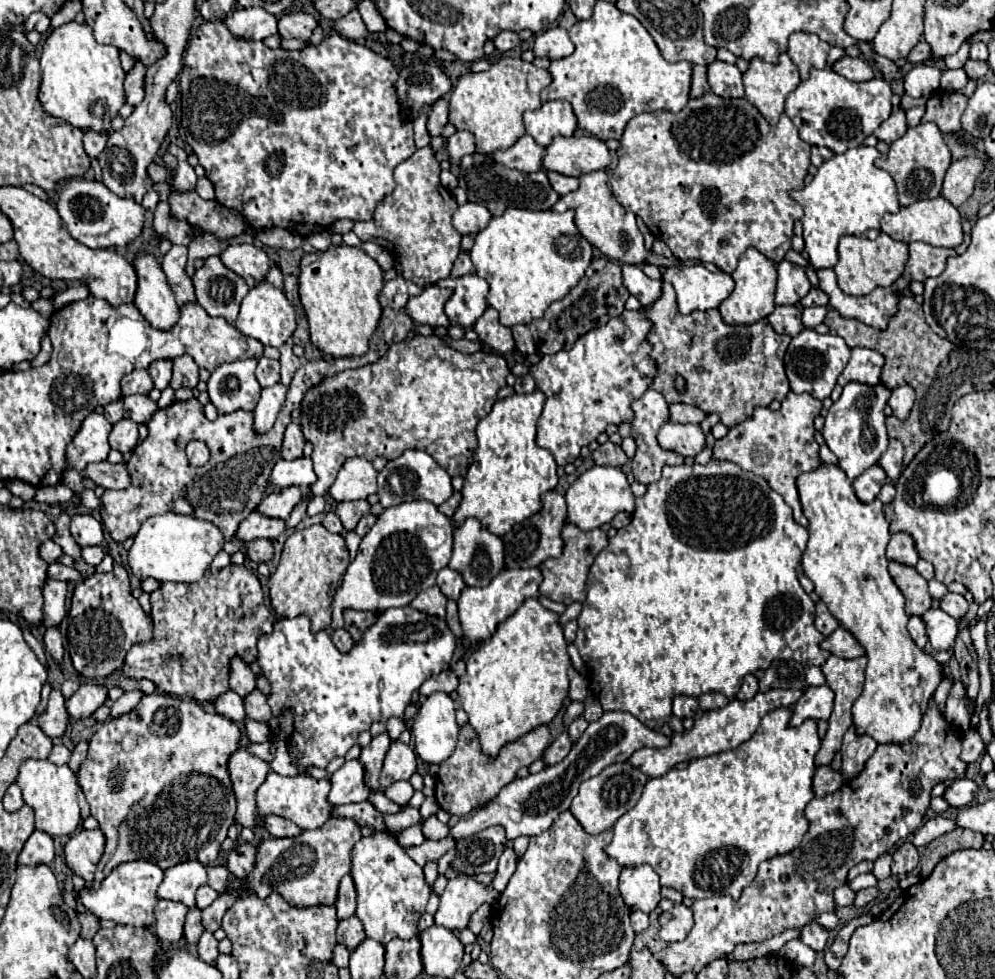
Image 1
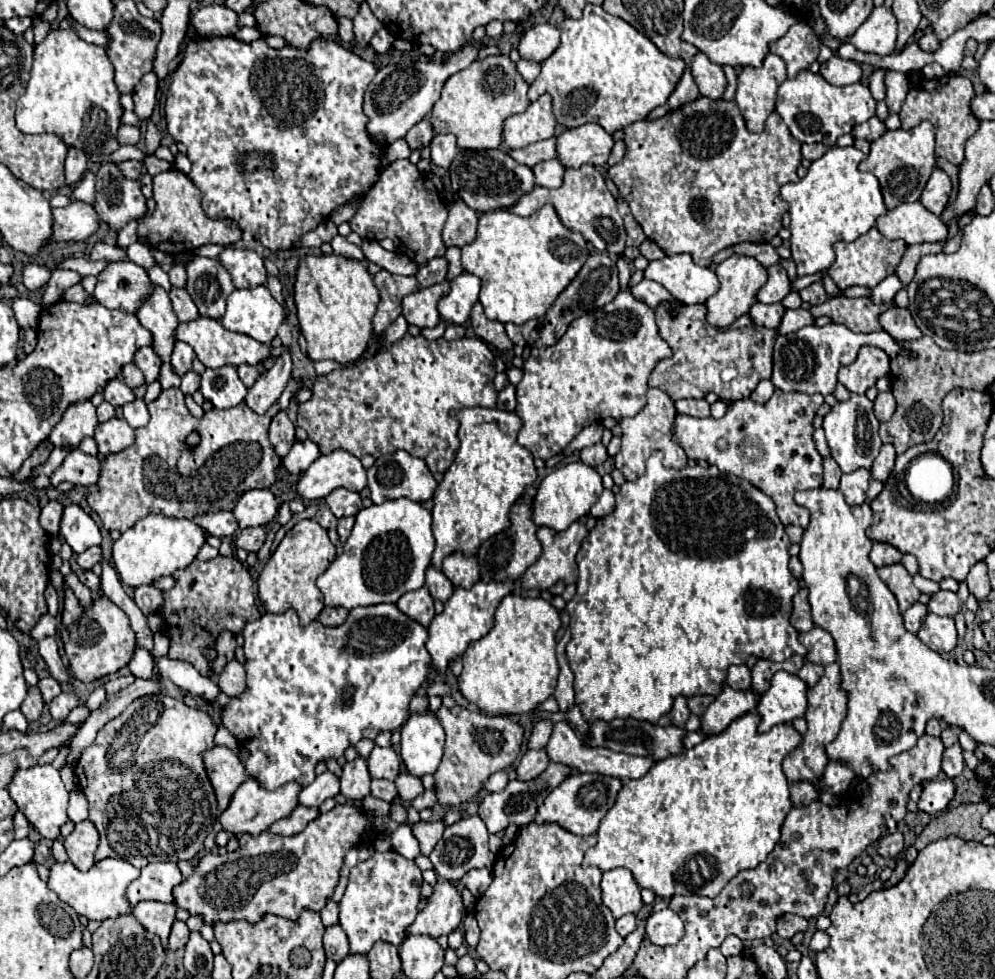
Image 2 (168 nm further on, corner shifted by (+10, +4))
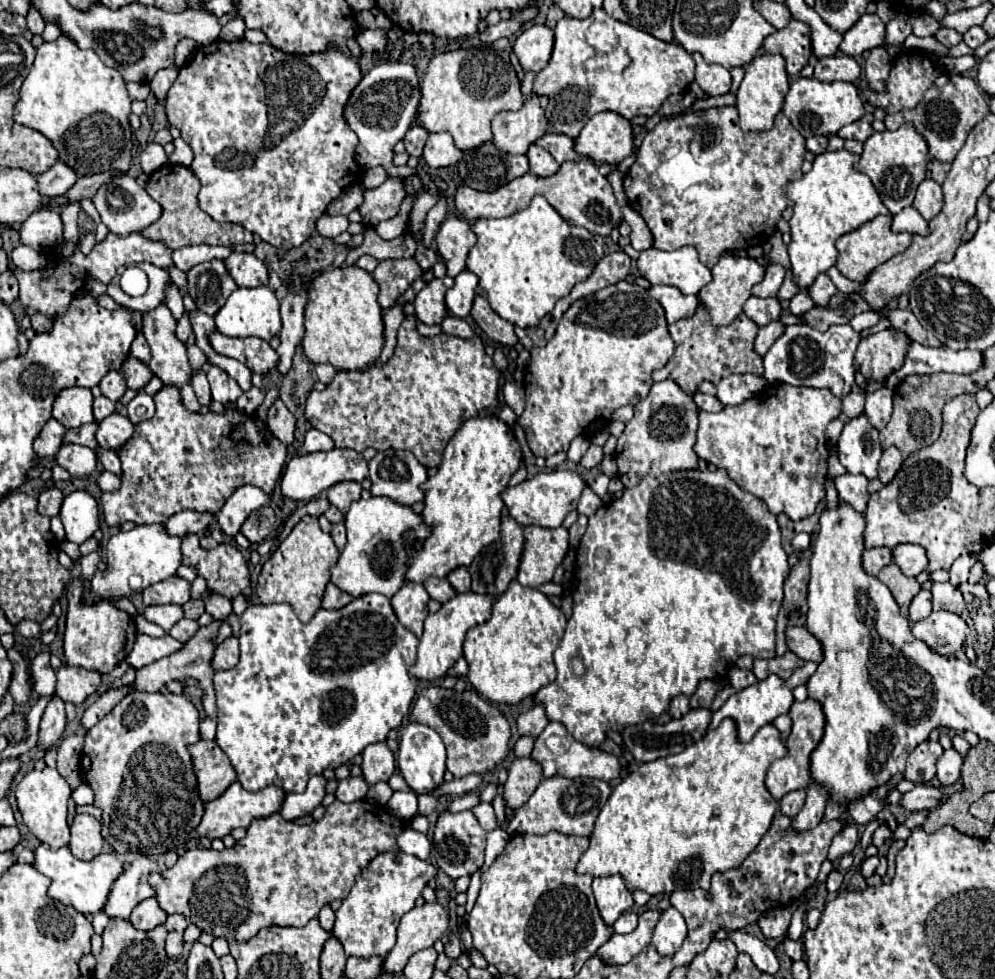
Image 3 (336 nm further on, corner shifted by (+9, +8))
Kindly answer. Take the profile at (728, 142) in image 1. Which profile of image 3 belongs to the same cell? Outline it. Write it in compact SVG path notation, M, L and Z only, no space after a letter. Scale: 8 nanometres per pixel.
M736 106L708 108L664 118L656 124L656 128L644 138L638 158L624 178L624 190L628 204L646 220L658 250L676 250L690 244L698 250L700 262L712 268L728 250L746 250L768 242L776 232L782 212L790 206L786 184L802 178L800 166L804 154L804 136L794 130L782 112L778 112L772 130L742 132Z

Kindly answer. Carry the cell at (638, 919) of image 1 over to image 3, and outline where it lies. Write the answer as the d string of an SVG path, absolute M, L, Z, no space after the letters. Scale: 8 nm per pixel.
M624 912L616 922L614 922L614 932L618 934L628 934L636 928L638 924L638 916L634 912Z

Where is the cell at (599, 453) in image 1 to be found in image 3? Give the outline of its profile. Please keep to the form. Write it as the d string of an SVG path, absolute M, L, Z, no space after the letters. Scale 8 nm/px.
M590 444L590 448L588 448L588 452L582 456L582 460L580 460L580 464L584 466L584 468L594 468L596 464L600 464L602 462L602 456L604 456L604 452L602 452L602 448L600 446L596 446L596 444Z

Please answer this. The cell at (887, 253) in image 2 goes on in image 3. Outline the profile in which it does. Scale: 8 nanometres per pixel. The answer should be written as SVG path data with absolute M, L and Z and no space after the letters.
M876 216L874 220L862 224L860 228L856 228L850 234L844 234L836 240L836 248L838 248L838 262L836 268L840 270L842 276L856 280L856 282L866 282L866 278L884 262L888 262L890 258L894 258L896 254L904 252L910 242L912 242L912 234L902 232L902 234L892 234L890 232L890 220L892 216Z

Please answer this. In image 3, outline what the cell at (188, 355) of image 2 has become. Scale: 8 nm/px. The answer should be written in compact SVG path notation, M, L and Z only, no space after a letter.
M186 314L178 320L176 338L178 338L184 346L192 346L192 344L194 344L194 332L192 332L192 326L190 326L190 320L186 318Z

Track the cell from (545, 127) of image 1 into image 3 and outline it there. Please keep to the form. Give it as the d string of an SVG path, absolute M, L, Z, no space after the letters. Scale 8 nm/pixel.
M532 96L518 112L502 112L492 120L494 144L510 154L526 154L528 146L546 134L546 96Z

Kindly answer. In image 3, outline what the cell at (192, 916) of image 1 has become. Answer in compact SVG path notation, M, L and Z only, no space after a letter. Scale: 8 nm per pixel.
M170 932L168 938L166 938L166 954L170 958L178 958L182 954L182 946L184 946L184 938L182 938L182 932Z

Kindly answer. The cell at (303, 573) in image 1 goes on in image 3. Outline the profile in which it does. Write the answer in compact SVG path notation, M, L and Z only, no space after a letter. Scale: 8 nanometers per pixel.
M304 516L266 560L257 580L256 595L262 604L290 604L302 622L310 622L320 610L324 588L330 582L328 568L338 560L338 548L330 534L320 530L318 518Z

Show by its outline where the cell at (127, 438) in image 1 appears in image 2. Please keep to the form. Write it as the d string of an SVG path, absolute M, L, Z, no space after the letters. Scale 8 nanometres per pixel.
M111 418L107 422L101 422L95 430L95 442L97 442L97 448L99 448L99 454L101 456L107 456L107 454L113 454L113 452L121 452L125 450L127 446L133 444L135 440L135 432L133 428L121 420L121 418Z

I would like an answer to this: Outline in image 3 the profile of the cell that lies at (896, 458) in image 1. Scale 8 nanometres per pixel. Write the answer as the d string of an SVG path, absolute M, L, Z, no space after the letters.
M890 446L882 452L882 458L880 458L880 466L878 466L878 478L882 480L882 484L888 484L894 474L898 472L898 468L902 466L902 454L896 446Z

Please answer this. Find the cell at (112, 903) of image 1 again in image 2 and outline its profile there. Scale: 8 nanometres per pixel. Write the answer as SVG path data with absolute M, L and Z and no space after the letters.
M103 858L103 860L95 862L95 866L87 872L77 870L69 860L67 862L55 860L49 866L47 888L53 890L79 916L85 916L87 920L99 920L101 922L101 920L131 912L131 906L125 900L125 890L137 876L139 876L139 870L121 858Z

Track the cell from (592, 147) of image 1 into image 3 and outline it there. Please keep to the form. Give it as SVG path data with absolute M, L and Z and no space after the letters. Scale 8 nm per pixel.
M600 112L574 138L574 150L600 164L620 164L634 152L632 126L614 112Z

